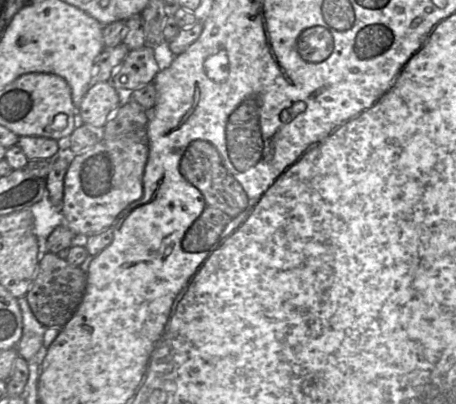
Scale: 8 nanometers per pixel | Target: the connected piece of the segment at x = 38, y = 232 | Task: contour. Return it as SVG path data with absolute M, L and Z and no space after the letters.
M45 194L30 209L33 213L32 233L37 238L41 252L47 252L47 238L56 227L64 223L64 217L60 208L51 202L48 194Z

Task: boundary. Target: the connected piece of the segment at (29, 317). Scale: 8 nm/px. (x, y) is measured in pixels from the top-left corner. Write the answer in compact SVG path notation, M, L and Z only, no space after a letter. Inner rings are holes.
M25 296L17 299L22 314L23 332L16 350L18 355L27 361L34 357L43 345L46 327L37 320Z

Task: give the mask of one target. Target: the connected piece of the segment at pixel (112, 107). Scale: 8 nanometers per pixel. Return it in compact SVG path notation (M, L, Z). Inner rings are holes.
M110 81L95 83L83 97L77 110L78 120L103 129L109 118L121 106L118 89Z

